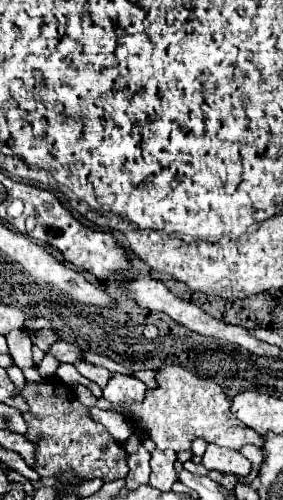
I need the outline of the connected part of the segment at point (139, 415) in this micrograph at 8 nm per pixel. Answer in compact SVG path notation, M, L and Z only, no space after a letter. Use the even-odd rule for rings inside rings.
M164 365L156 371L156 383L158 387L146 389L144 401L124 403L122 415L136 429L142 429L158 449L184 451L190 449L196 437L228 449L240 449L246 443L262 447L262 435L240 423L240 419L232 415L226 393L214 381L202 379L180 365Z

